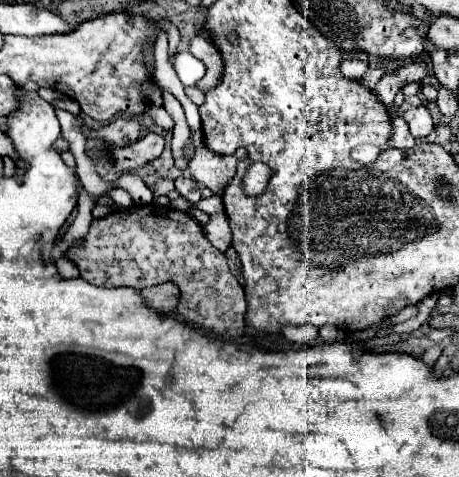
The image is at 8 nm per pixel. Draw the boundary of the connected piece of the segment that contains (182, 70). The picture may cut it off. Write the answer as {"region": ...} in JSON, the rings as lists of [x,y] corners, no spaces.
{"region":[[[177,51],[175,55],[171,55],[171,65],[179,77],[179,81],[185,87],[195,87],[195,83],[199,79],[203,79],[205,75],[205,65],[203,61],[199,61],[195,55],[191,55],[189,51]]]}

